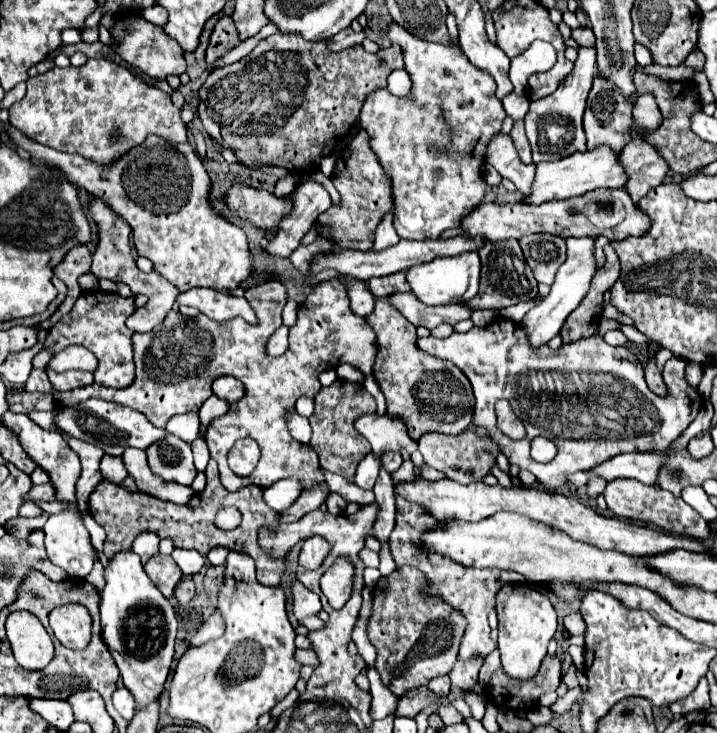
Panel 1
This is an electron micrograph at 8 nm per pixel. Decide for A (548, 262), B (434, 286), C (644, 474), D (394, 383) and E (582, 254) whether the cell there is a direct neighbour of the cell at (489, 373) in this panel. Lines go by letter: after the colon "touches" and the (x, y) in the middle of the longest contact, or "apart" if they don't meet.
A: apart
B: apart
C: touches (628, 452)
D: touches (458, 368)
E: touches (527, 339)

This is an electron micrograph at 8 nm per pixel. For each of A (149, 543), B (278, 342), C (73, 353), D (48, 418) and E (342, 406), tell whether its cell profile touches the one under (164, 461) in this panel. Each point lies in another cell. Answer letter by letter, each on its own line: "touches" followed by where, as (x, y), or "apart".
A: apart
B: apart
C: apart
D: apart
E: apart

